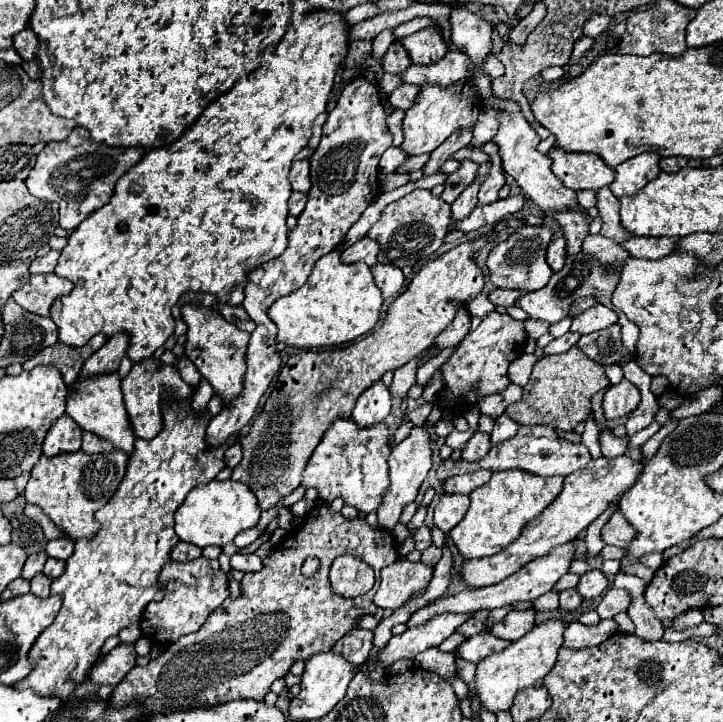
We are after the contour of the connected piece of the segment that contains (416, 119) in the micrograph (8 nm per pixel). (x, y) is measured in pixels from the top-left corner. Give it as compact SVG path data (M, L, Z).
M462 80L462 82L450 84L446 88L434 86L434 84L420 86L418 96L416 96L414 104L406 110L406 116L402 122L402 128L404 128L402 150L410 156L434 152L454 130L458 130L462 126L474 126L478 120L480 108L482 108L482 102L478 100L470 80Z

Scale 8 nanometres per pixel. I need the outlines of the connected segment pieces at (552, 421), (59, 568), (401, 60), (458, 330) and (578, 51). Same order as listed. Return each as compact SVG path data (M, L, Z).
M572 346L564 354L554 354L550 358L542 358L534 364L530 382L524 386L522 398L506 408L506 414L520 424L548 424L560 430L574 430L576 424L584 422L592 414L592 396L608 388L610 380L604 374L604 368L586 358L582 350Z
M48 558L46 564L44 564L44 572L46 572L46 576L50 576L52 580L58 578L58 576L62 576L62 574L64 574L64 568L66 568L64 562L58 560L58 558Z
M392 42L382 58L382 70L390 74L402 74L406 70L406 64L410 64L410 58L400 42Z
M460 304L458 310L456 310L456 316L452 320L450 326L446 326L438 338L436 338L436 347L439 350L455 346L459 344L465 336L470 332L470 314L466 312L466 308Z
M582 36L576 44L574 44L574 50L572 50L570 64L576 64L576 62L580 62L580 58L592 48L592 44L594 44L594 40L592 38L588 38L588 36Z

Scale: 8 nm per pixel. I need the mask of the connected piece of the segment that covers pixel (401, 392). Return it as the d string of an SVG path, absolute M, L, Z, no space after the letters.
M430 349L422 352L420 356L412 358L408 364L404 364L402 368L398 368L398 370L394 372L394 380L392 380L392 388L390 388L390 394L392 394L392 396L402 396L402 398L404 398L404 396L408 394L410 386L416 384L416 368L418 368L418 362L420 362L422 358L426 358L428 354L430 354Z

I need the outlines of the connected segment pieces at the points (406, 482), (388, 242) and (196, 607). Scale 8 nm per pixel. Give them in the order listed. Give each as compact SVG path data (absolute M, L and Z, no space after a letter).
M412 426L410 434L390 452L388 466L390 466L390 490L386 492L384 504L378 508L378 526L384 530L392 530L402 514L402 508L408 502L414 502L418 496L418 488L422 480L426 478L430 466L432 466L432 450L430 450L430 432L428 426Z
M414 190L404 198L388 204L380 220L370 228L368 237L380 242L378 262L392 264L398 268L414 266L420 258L430 256L442 246L446 226L450 224L450 204L430 194L430 190Z
M200 556L194 562L170 562L162 568L160 586L166 590L162 600L150 602L144 612L142 632L146 638L154 640L154 644L176 642L180 636L196 632L202 628L210 612L224 602L228 592L228 578L218 566L218 560L208 560Z

